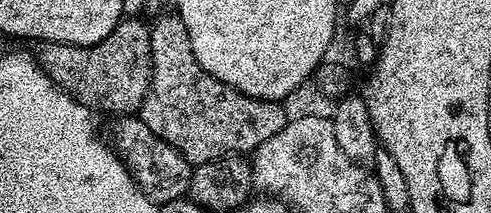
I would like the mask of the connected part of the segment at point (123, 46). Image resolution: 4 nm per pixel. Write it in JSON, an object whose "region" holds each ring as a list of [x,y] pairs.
{"region":[[[125,18],[111,34],[107,34],[107,38],[103,38],[103,42],[90,44],[88,48],[50,40],[38,43],[35,59],[61,91],[94,113],[133,114],[145,99],[149,75],[153,72],[149,57],[149,29],[150,25],[144,24],[141,18]]]}

